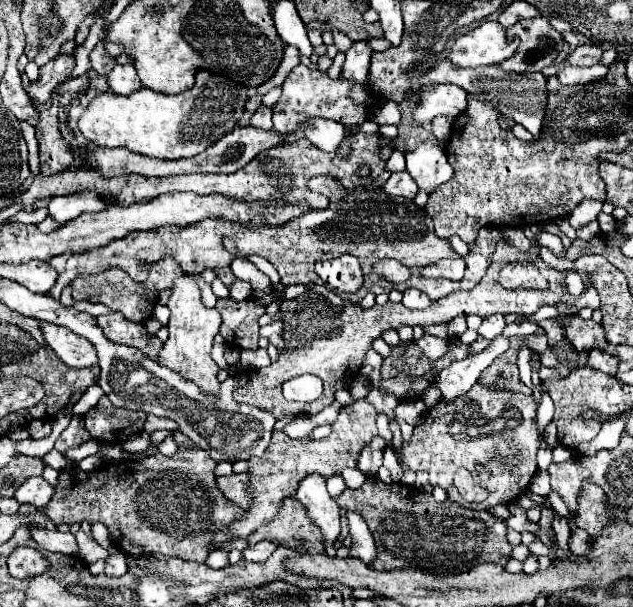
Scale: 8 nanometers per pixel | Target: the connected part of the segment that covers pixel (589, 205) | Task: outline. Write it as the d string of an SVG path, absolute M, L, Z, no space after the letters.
M582 200L582 204L576 206L568 216L572 228L580 228L580 226L588 224L590 220L596 220L602 210L602 204L604 202L600 202L600 200Z

